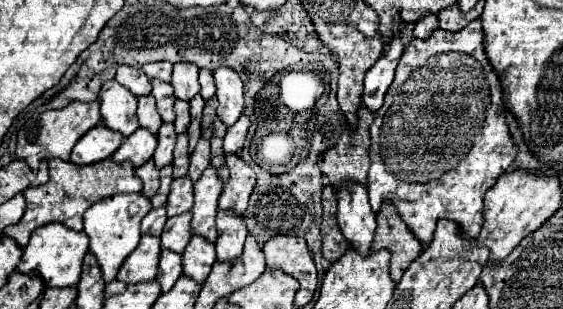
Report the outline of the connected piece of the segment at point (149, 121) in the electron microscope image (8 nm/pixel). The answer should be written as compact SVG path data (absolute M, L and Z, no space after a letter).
M151 94L141 96L139 98L139 108L137 108L137 116L139 116L139 124L147 130L151 130L153 134L157 134L159 126L163 124L157 108L155 108L155 98L151 98Z

